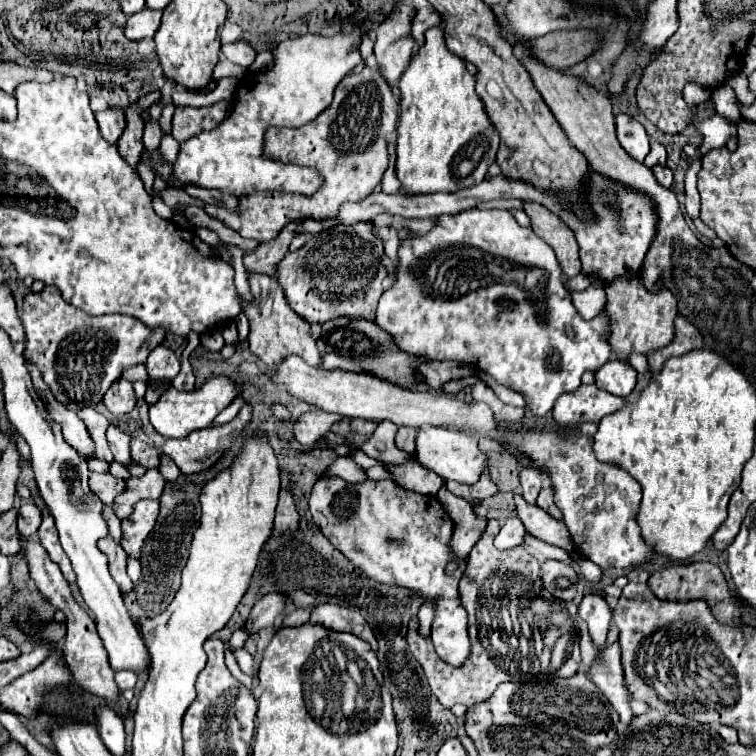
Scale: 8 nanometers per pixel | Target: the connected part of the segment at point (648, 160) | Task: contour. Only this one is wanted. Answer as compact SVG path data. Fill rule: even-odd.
M652 142L652 148L650 148L650 154L644 158L644 164L648 166L648 168L652 168L652 166L656 166L656 164L666 164L666 150L664 150L664 146L662 144L658 144L658 142Z

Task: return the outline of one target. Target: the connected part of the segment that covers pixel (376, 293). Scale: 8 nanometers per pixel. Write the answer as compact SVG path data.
M372 222L326 228L310 236L300 250L288 252L278 266L278 282L284 288L290 308L304 320L320 324L340 316L374 320L386 276L384 240L378 236L378 228Z

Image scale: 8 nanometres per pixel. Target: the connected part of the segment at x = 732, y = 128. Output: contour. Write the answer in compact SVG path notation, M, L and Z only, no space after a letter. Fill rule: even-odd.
M714 114L704 122L696 122L696 128L704 134L704 140L700 144L702 154L706 154L712 148L722 148L730 138L738 136L738 120L732 122L720 114Z

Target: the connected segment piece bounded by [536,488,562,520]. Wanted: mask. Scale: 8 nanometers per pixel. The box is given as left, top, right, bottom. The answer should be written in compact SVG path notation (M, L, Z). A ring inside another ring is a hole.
M542 488L540 490L540 494L536 498L536 506L540 506L542 510L546 510L548 514L552 514L554 518L562 520L562 514L560 514L560 510L554 504L554 490L552 488Z

